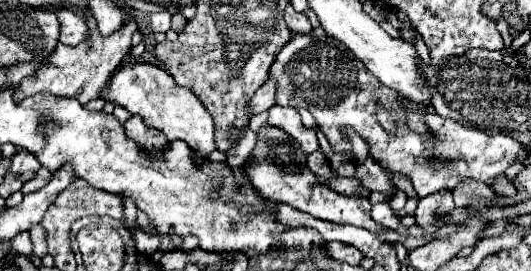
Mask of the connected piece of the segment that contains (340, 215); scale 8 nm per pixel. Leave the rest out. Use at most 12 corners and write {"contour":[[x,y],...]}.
{"contour":[[260,127],[244,165],[254,189],[324,221],[390,231],[368,197],[318,183],[306,153]]}

